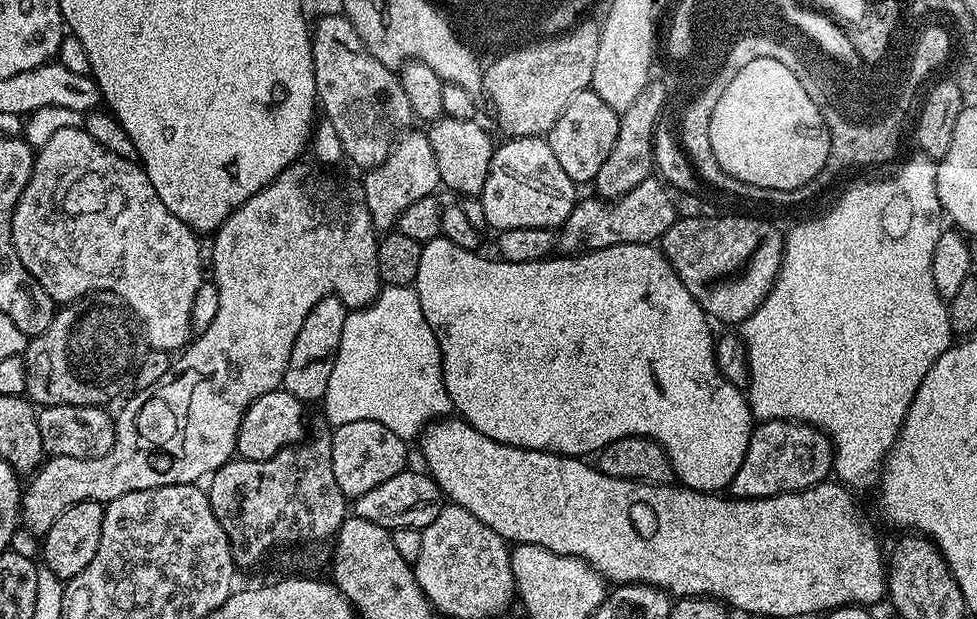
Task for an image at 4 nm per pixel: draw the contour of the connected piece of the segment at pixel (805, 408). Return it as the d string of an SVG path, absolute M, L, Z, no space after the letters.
M915 154L900 169L896 176L889 180L880 180L877 184L860 184L852 188L825 216L817 220L804 220L792 229L787 229L784 238L784 257L776 275L774 286L766 294L766 298L754 310L750 318L739 325L738 335L748 348L748 386L746 395L753 417L757 421L794 420L798 424L810 424L825 432L832 442L832 466L834 476L845 486L864 484L868 476L875 477L883 465L888 452L898 438L900 428L904 424L906 414L914 402L914 394L918 394L918 386L922 386L922 378L938 362L938 358L954 343L954 333L948 317L948 306L945 297L938 294L938 286L934 286L934 246L938 246L938 238L946 230L943 219L932 220L941 211L936 185L937 161L923 154Z

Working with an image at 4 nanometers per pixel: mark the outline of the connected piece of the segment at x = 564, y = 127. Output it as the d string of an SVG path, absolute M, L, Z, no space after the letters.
M589 88L572 96L560 117L547 132L546 139L554 151L554 156L561 163L562 170L566 171L572 181L577 184L591 183L617 141L619 125L619 115Z

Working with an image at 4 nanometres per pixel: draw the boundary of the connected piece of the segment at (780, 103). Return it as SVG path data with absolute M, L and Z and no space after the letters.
M757 58L748 65L743 66L742 70L735 75L730 86L723 91L722 98L718 101L718 106L714 108L714 114L710 119L710 147L714 152L714 156L718 160L718 165L726 174L749 184L754 187L768 188L772 192L778 191L794 191L815 179L827 164L827 156L830 154L831 138L827 132L826 122L823 115L819 112L818 106L815 105L814 99L806 94L805 87L794 78L794 74L790 72L781 62L775 61L774 58Z

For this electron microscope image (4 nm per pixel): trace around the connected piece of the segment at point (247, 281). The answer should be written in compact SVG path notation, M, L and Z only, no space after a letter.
M297 162L291 164L286 170L282 170L282 174L278 174L278 178L274 178L265 188L258 190L258 194L254 194L254 198L242 202L242 206L238 206L226 218L224 225L216 229L213 239L214 260L210 269L210 279L218 290L218 314L214 317L214 322L210 322L210 326L206 326L206 330L199 333L173 359L171 370L162 374L162 378L158 378L158 382L154 382L154 386L146 386L133 391L123 401L124 409L120 413L116 412L114 416L116 438L110 452L104 457L93 460L53 456L45 459L35 475L31 477L32 485L29 488L27 485L22 492L20 511L23 527L25 529L28 527L36 538L43 537L44 533L50 530L50 526L56 521L58 514L62 514L62 510L66 510L78 502L87 500L107 502L114 498L122 498L122 494L134 490L150 490L171 484L194 484L211 477L212 473L217 472L226 461L236 456L236 439L246 410L254 401L262 398L262 394L270 394L275 388L283 385L286 362L290 362L290 350L294 350L294 342L298 338L298 330L302 330L302 322L306 322L306 314L310 314L310 310L314 310L314 306L327 296L337 296L350 310L367 308L368 305L374 303L382 287L378 274L378 250L376 249L378 230L373 227L370 210L366 206L364 185L357 181L355 184L352 180L335 180L334 177L327 176L326 173L319 172L318 169L311 168L310 165L304 163Z

